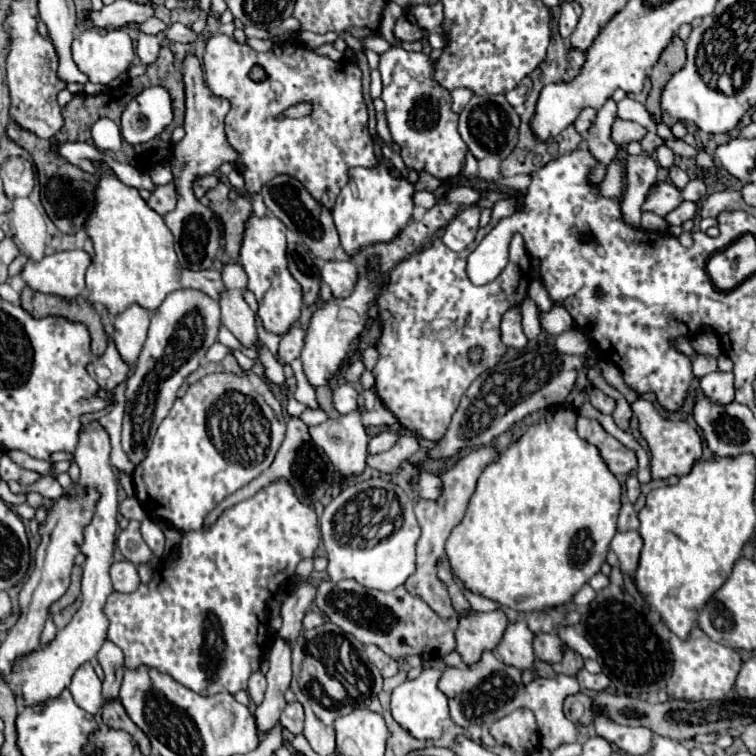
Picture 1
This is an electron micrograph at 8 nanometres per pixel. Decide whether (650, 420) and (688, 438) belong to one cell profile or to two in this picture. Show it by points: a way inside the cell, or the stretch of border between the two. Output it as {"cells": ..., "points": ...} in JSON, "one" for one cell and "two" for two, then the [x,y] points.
{"cells":"one","points":[[671,425]]}

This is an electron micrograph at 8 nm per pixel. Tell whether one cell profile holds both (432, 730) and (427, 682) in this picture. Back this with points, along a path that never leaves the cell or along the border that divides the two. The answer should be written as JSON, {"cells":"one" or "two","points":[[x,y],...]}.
{"cells":"one","points":[[430,706]]}

